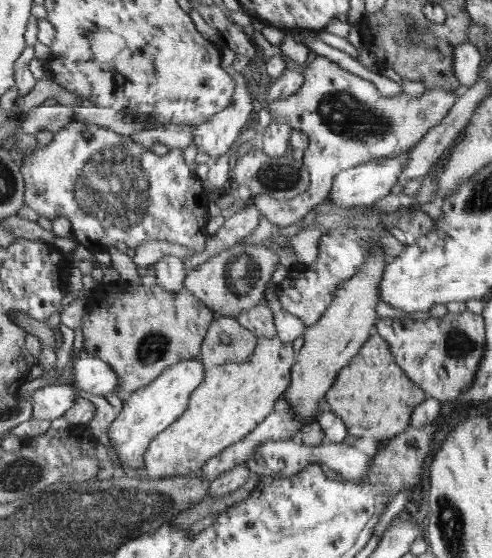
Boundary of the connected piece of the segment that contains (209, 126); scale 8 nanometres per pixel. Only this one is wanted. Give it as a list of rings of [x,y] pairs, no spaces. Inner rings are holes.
[[[227,46],[221,48],[221,51],[223,55],[223,67],[226,71],[230,72],[232,77],[236,80],[235,97],[232,98],[232,103],[230,103],[224,111],[212,115],[207,122],[205,121],[203,124],[198,124],[196,128],[194,128],[195,145],[200,152],[209,155],[212,160],[222,157],[222,155],[227,155],[228,151],[230,151],[230,147],[236,143],[236,139],[240,137],[240,133],[245,129],[245,125],[248,123],[248,117],[250,117],[250,113],[252,113],[252,109],[254,109],[254,105],[252,105],[253,97],[250,93],[250,89],[248,89],[249,87],[246,86],[244,76],[236,73],[236,71],[232,69],[232,61],[236,61],[237,54]]]

